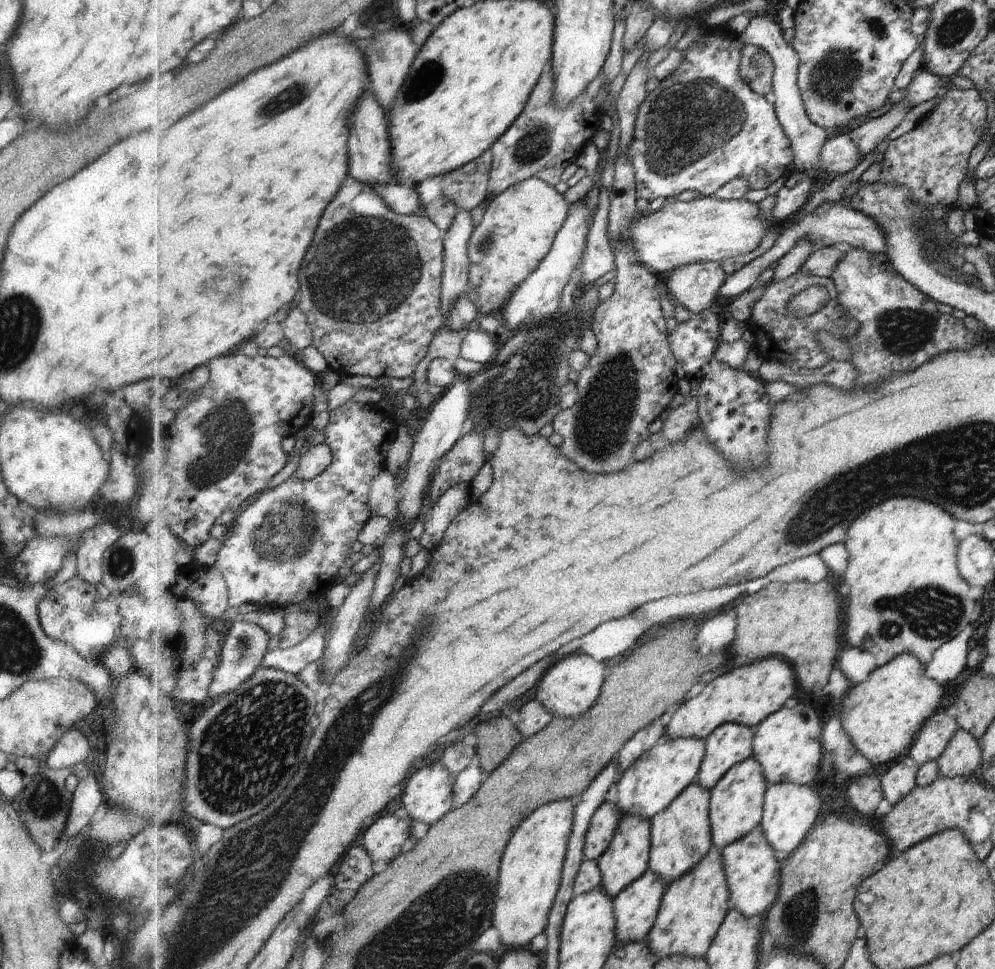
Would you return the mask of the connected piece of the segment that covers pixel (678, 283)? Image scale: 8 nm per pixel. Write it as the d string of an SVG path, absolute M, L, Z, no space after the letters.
M707 261L676 268L663 282L675 304L699 314L713 308L727 279L721 263Z

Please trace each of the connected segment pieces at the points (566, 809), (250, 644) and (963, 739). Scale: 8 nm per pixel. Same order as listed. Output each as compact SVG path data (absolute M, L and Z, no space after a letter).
M572 799L559 800L533 812L514 832L502 856L493 926L499 929L502 941L511 949L530 948L531 941L546 931L574 830L575 803Z
M238 621L232 625L224 640L221 663L218 665L218 670L215 671L214 682L209 691L212 700L213 698L219 699L223 695L237 690L241 684L257 672L265 655L269 652L267 650L269 639L269 634L257 624Z
M958 728L937 762L940 764L941 776L967 778L967 774L973 772L979 764L979 744L971 733Z

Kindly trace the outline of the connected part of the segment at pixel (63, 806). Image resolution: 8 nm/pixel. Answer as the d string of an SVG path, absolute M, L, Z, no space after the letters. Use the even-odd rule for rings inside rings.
M42 765L41 770L28 779L19 794L18 815L30 837L39 845L42 852L50 851L60 840L60 834L67 818L72 793L65 789L65 778L72 774L72 767L48 769Z

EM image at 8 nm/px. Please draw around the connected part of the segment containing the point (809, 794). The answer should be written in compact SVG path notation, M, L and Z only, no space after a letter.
M782 782L769 785L765 796L765 812L762 823L764 833L774 850L787 852L790 856L796 848L802 846L806 836L822 820L821 796L817 787L800 785L794 782Z

